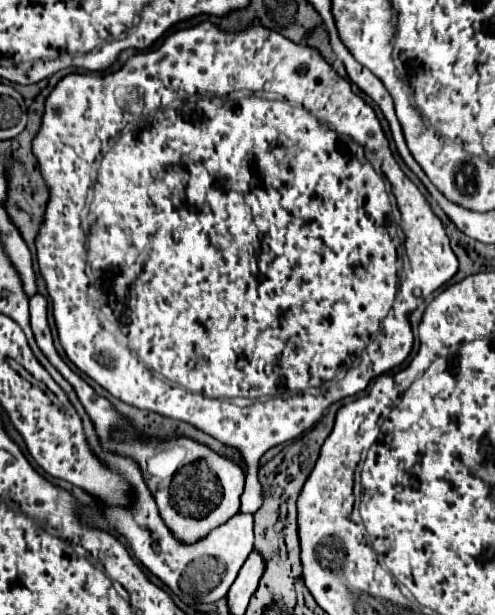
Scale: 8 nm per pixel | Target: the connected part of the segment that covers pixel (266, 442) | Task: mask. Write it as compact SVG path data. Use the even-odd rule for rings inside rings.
M202 21L202 23L194 25L194 27L178 29L178 31L170 33L170 35L162 41L162 45L160 45L158 49L134 53L134 55L128 57L128 59L124 61L124 65L122 65L118 71L114 71L114 73L68 73L66 77L62 77L62 79L58 81L58 85L56 85L56 87L52 89L52 93L46 97L44 115L42 115L42 125L40 125L38 135L36 135L34 141L32 141L32 153L34 153L36 161L38 161L42 179L44 179L44 183L46 183L46 187L48 187L48 193L50 193L48 203L46 203L46 211L44 211L44 221L40 223L40 229L38 229L38 235L36 235L38 269L40 269L40 275L42 275L44 283L46 283L48 295L50 295L50 299L52 299L52 313L54 313L58 337L60 337L60 343L62 343L62 347L64 347L68 359L70 359L82 373L86 373L92 381L96 381L98 385L102 385L102 387L104 387L110 395L114 395L116 399L122 399L122 401L128 403L128 405L136 405L138 409L148 409L148 411L160 413L160 415L164 415L164 417L170 417L170 419L178 419L178 421L190 423L190 425L194 425L196 429L204 431L206 435L218 439L218 441L224 443L226 447L232 447L232 449L240 451L240 455L242 455L242 459L244 459L244 463L246 463L246 467L248 467L248 473L256 473L256 471L258 471L258 461L260 461L260 457L262 457L268 449L272 449L272 447L276 447L276 445L282 445L282 443L286 443L286 441L292 441L292 439L300 437L304 431L308 431L308 429L324 415L324 411L326 411L332 403L336 403L336 401L340 401L340 399L344 399L344 397L348 397L348 395L356 395L358 391L364 391L366 385L370 383L370 379L374 379L374 377L378 377L378 375L382 375L382 373L394 369L396 365L400 365L400 363L410 355L410 351L412 351L412 341L414 341L412 325L410 325L410 313L416 311L416 309L424 303L424 299L426 299L428 295L432 295L436 289L440 289L444 283L448 283L448 281L456 275L456 271L458 271L458 259L456 259L456 255L454 255L454 251L452 251L452 247L450 247L448 235L444 233L442 221L432 213L428 201L426 201L424 195L418 191L418 187L416 187L416 185L406 177L401 168L398 167L396 159L392 157L389 141L384 131L382 131L382 127L380 127L380 121L378 121L374 109L372 109L360 95L352 93L350 83L348 83L346 79L342 79L342 77L330 67L330 63L326 63L326 59L322 57L322 53L320 53L318 49L314 49L314 47L310 47L310 45L304 45L304 43L294 43L294 41L286 39L284 35L280 35L278 31L266 29L266 27L262 27L262 25L246 25L246 27L240 29L240 31L230 31L230 33L228 33L228 31L220 29L218 25L214 25L214 23L210 23L210 21ZM198 91L200 91L200 93L210 91L210 93L214 93L214 95L212 95L212 97L202 97L202 99L198 99L198 101L188 101L188 99L194 97L194 93L198 93ZM132 99L136 99L136 105L142 105L142 111L140 111L140 113L138 113L138 109L136 109L136 111L130 111L130 109L132 109L130 105L134 105ZM342 133L344 133L344 135L350 135L354 141L362 143L364 147L360 147L360 145L354 143L352 139L350 139L348 143L344 143L348 137L344 137ZM116 135L120 135L120 137L114 141L114 145L110 147L110 151L102 157L100 169L98 169L98 155L105 152L105 149L108 148L108 142L111 138L116 137ZM375 167L379 168L380 171L384 171L386 179L390 181L392 193L394 193L396 203L398 203L398 209L400 209L400 213L402 213L402 223L400 223L400 227L402 227L402 231L404 231L404 235L406 235L406 253L408 253L410 263L412 263L412 271L408 271L408 275L406 275L402 287L400 287L400 275L398 275L398 271L400 271L400 257L398 257L400 245L394 245L394 243L400 243L400 241L396 241L396 237L398 237L398 235L396 235L396 223L394 223L394 219L390 217L390 213L392 213L392 203L390 203L390 195L388 195L388 191L386 191L386 181L384 181L382 175L376 173Z

